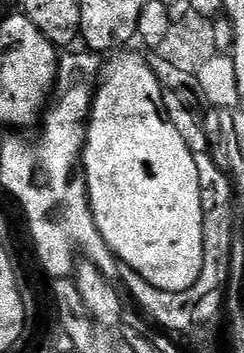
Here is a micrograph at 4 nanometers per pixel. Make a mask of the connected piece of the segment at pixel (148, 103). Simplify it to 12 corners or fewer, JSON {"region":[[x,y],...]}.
{"region":[[143,55],[99,81],[82,171],[107,251],[185,292],[198,166]]}

